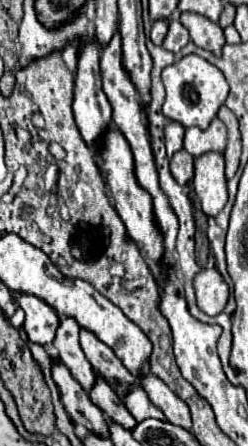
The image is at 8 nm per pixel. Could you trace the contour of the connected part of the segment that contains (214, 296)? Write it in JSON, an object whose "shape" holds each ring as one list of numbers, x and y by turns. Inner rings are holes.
{"shape":[[201,269,193,279,197,307,207,315,219,315,229,299,229,287,217,269]]}

